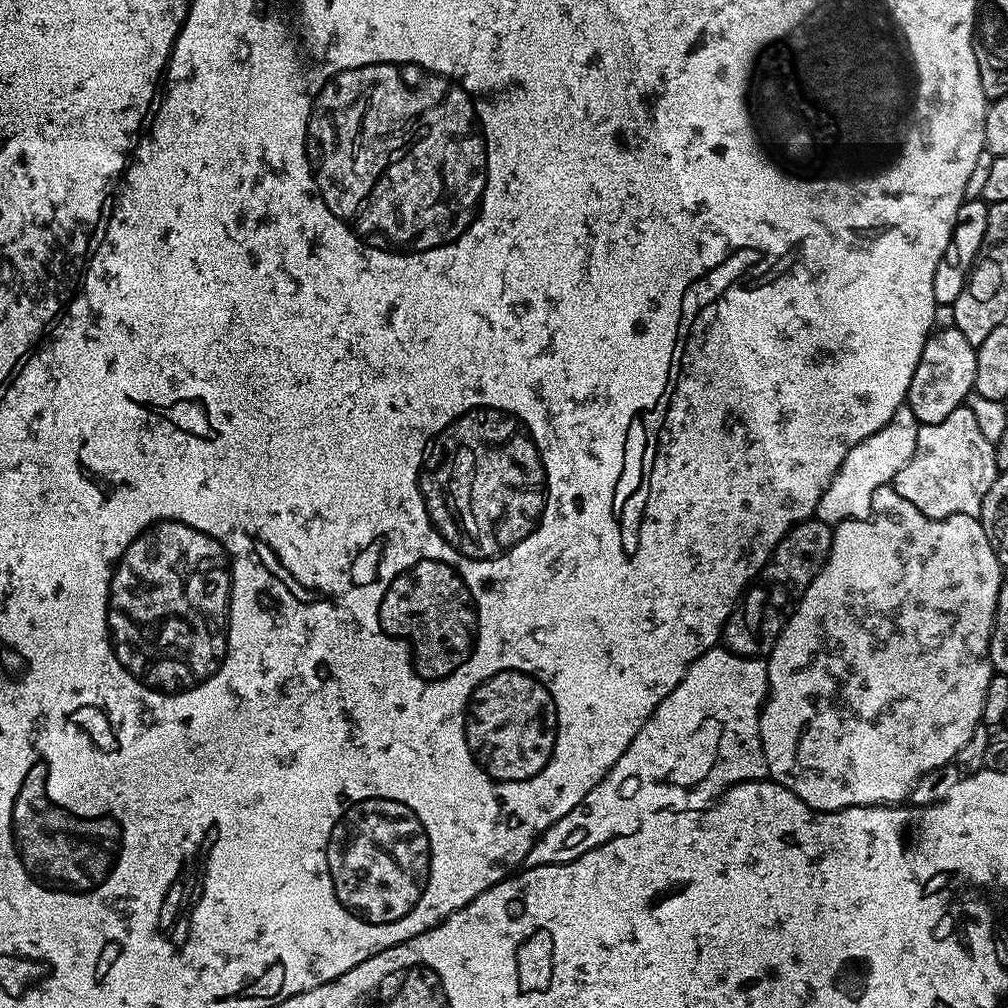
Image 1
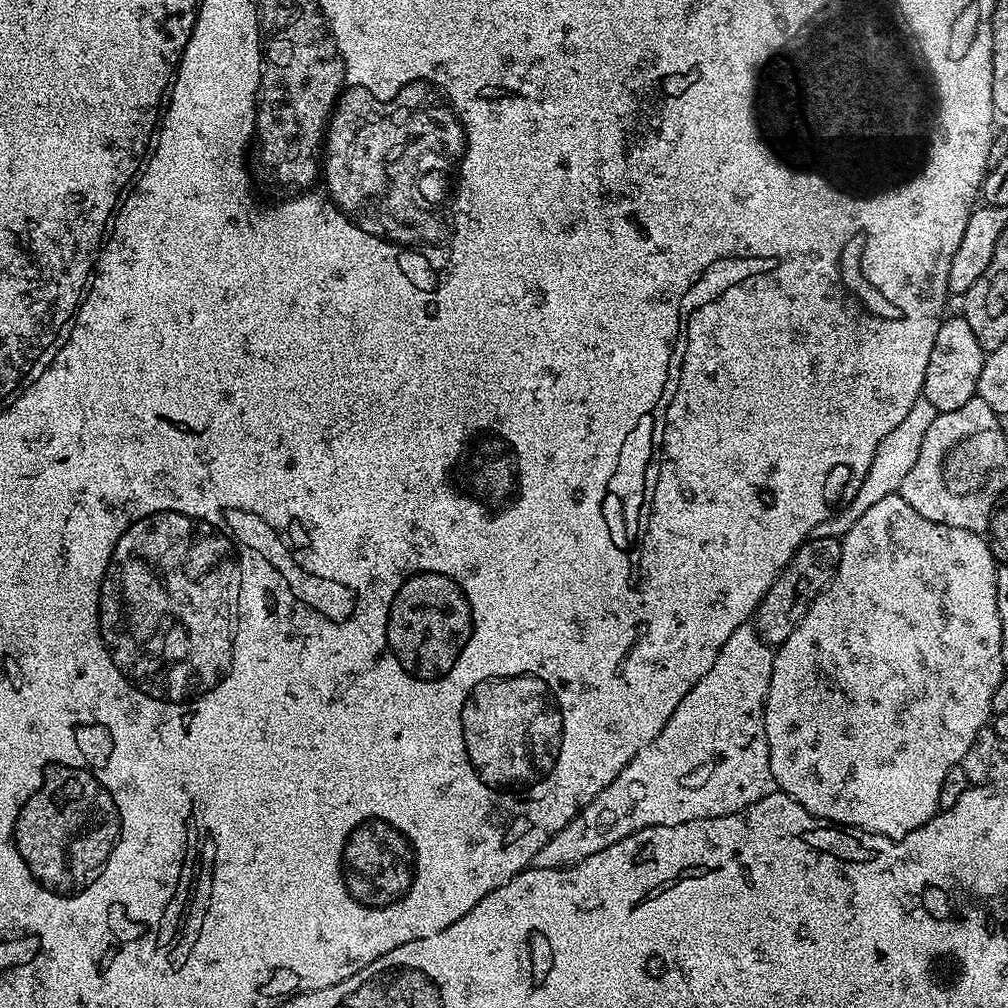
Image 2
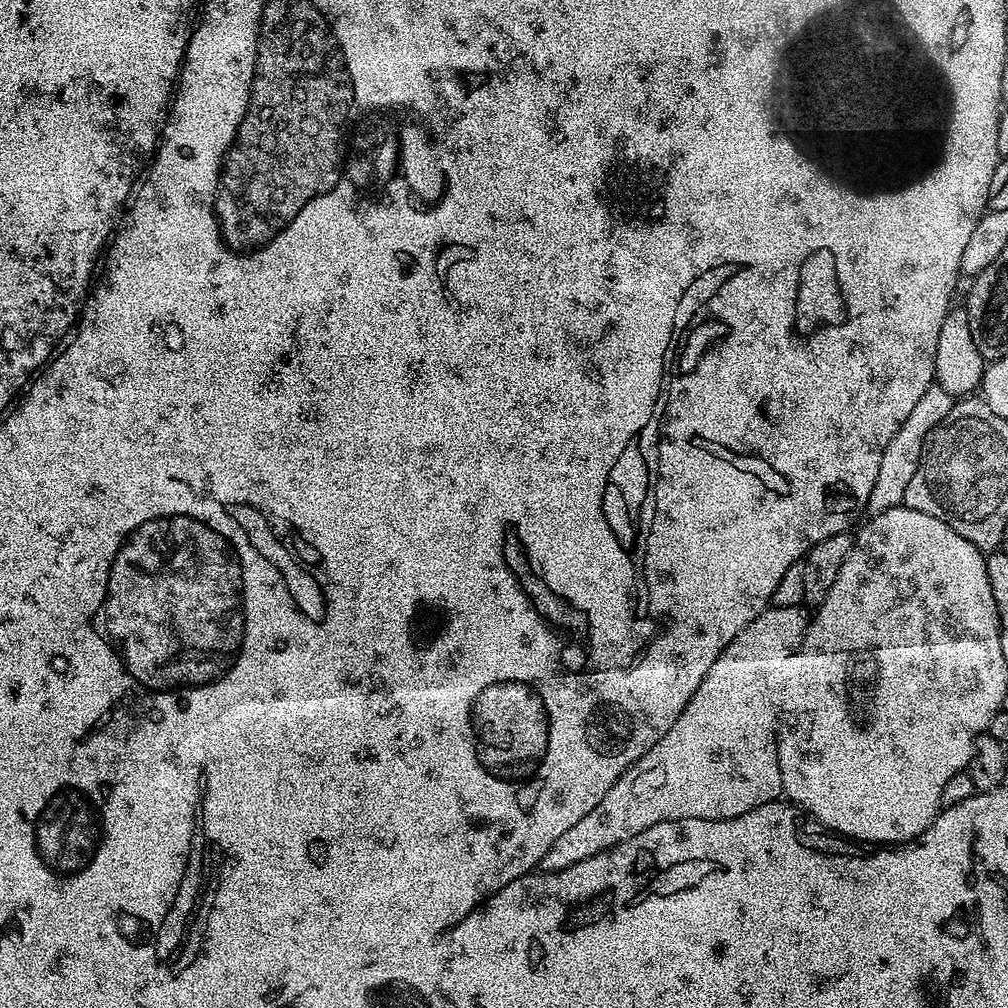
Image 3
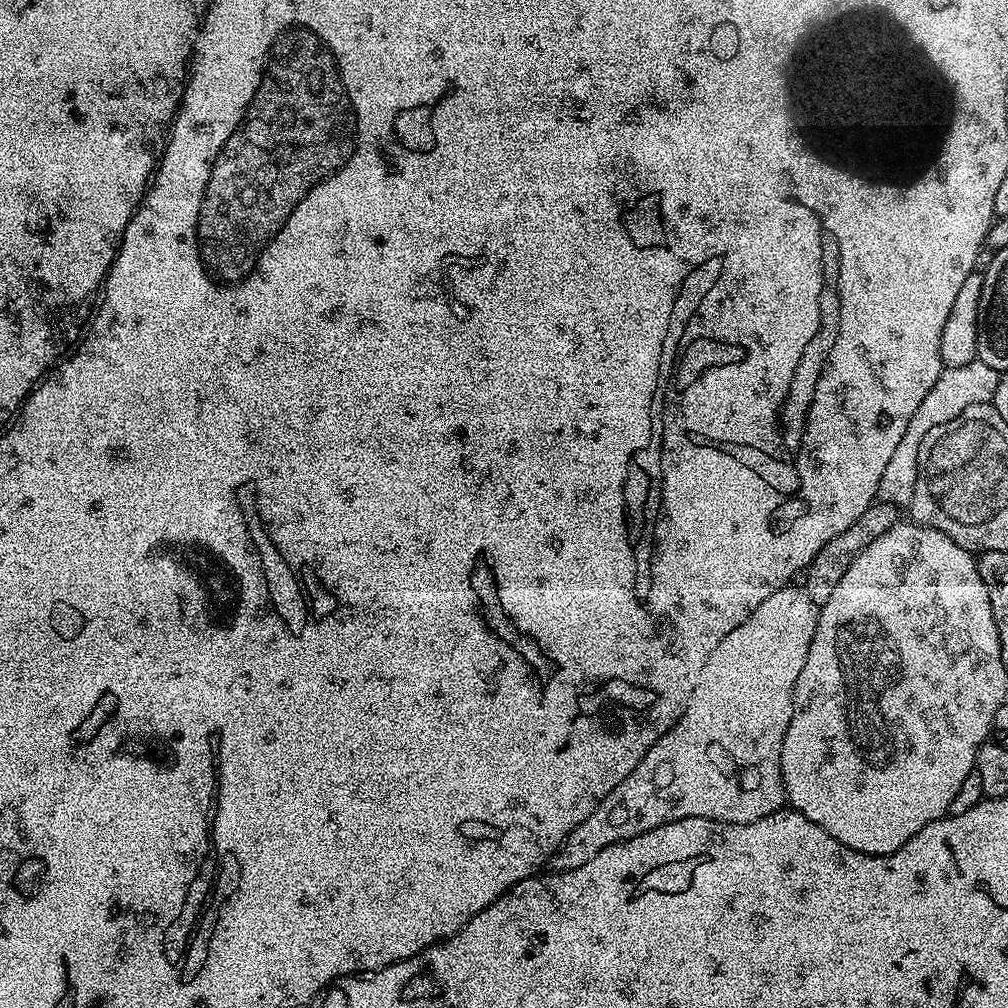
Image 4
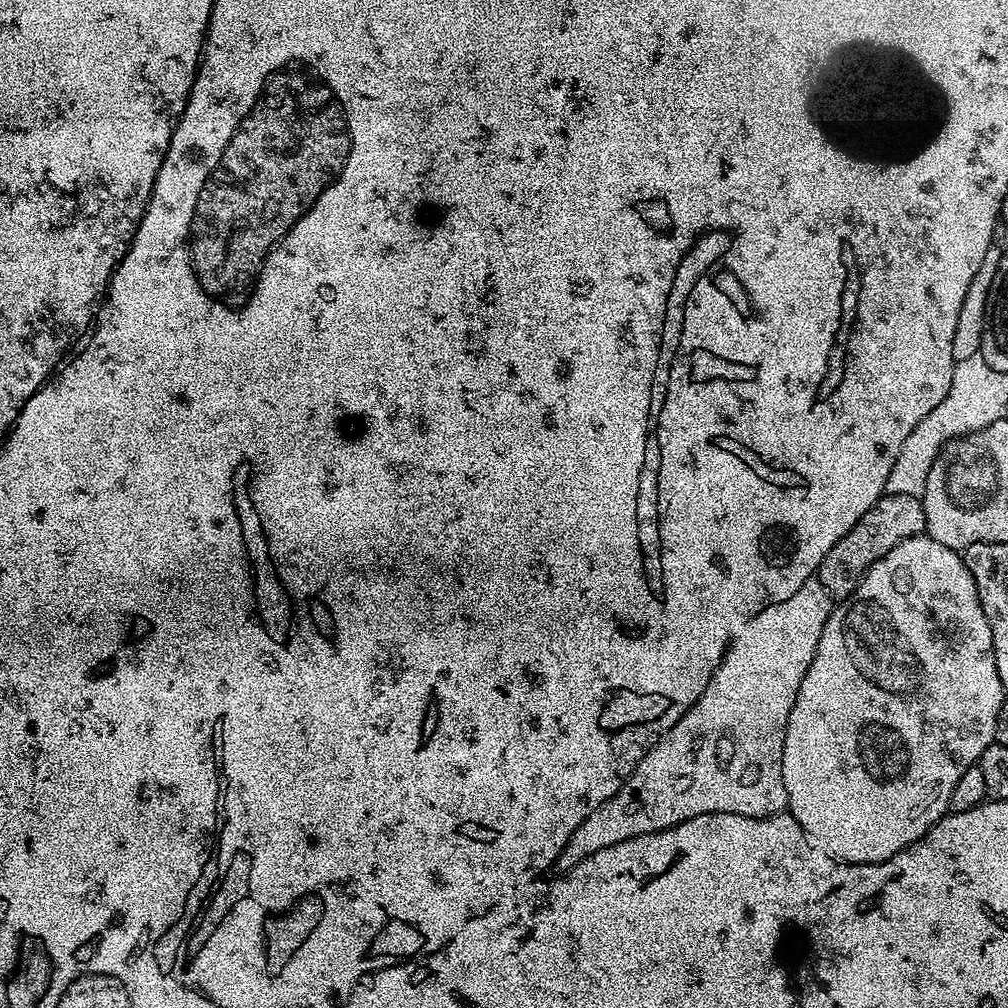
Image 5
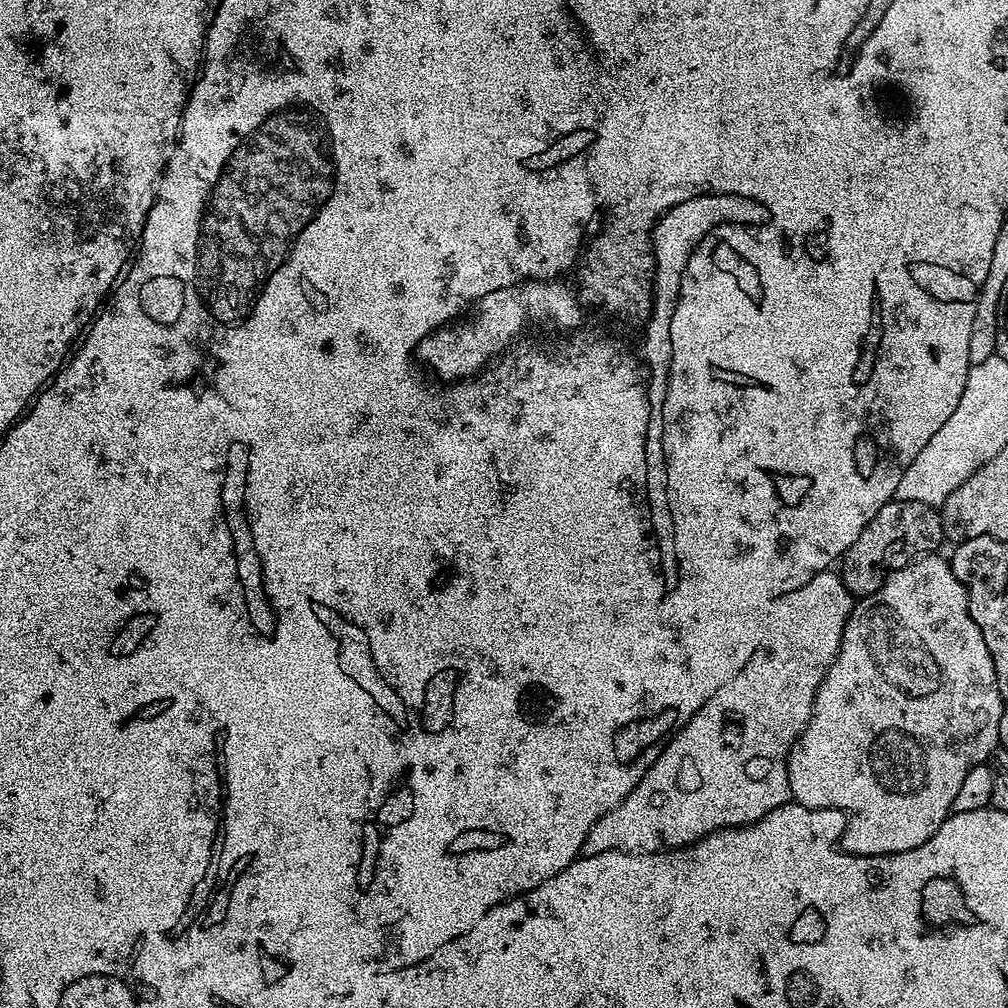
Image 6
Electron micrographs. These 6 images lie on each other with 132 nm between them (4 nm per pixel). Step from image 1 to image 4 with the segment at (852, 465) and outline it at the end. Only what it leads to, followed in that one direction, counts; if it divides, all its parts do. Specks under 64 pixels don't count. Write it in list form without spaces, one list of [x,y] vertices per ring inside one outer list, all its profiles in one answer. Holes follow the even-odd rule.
[[[974,359],[966,366],[954,366],[942,369],[938,374],[938,382],[930,389],[930,394],[922,398],[918,410],[914,410],[914,418],[910,418],[910,426],[906,426],[906,434],[890,457],[890,463],[882,474],[882,482],[878,482],[876,495],[879,503],[893,504],[898,510],[907,509],[908,503],[914,498],[914,482],[918,482],[918,446],[922,446],[922,438],[926,438],[926,430],[934,430],[934,426],[942,426],[942,422],[950,422],[950,418],[958,418],[966,406],[989,403],[998,390],[1000,373],[986,362]]]

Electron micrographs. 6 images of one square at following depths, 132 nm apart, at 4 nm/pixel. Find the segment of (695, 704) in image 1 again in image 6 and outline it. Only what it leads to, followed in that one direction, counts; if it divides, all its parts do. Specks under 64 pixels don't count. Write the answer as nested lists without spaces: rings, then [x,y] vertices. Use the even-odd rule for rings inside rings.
[[[832,570],[819,572],[817,576],[810,578],[810,582],[806,582],[806,586],[798,586],[798,590],[790,590],[790,594],[774,601],[772,607],[768,609],[766,631],[763,633],[761,646],[752,655],[750,662],[746,662],[743,670],[730,682],[726,682],[722,690],[715,692],[690,718],[690,722],[686,722],[686,726],[682,726],[679,732],[661,748],[658,758],[652,763],[650,770],[646,770],[638,786],[634,786],[632,793],[617,808],[611,808],[602,818],[598,818],[598,822],[594,822],[594,826],[590,826],[590,834],[586,834],[586,842],[582,849],[583,855],[593,856],[607,852],[663,852],[674,848],[686,848],[689,844],[696,844],[704,836],[719,832],[722,828],[739,828],[745,824],[755,824],[774,809],[789,803],[788,755],[792,752],[796,741],[800,739],[800,735],[804,733],[804,727],[808,725],[809,718],[812,717],[816,695],[838,654],[842,634],[846,630],[846,622],[850,618],[853,607],[852,593],[842,582],[840,575]]]

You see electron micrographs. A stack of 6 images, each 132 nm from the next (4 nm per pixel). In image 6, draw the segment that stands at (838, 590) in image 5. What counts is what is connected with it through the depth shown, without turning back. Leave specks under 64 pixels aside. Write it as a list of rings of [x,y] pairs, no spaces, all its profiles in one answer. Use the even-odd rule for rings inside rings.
[[[895,498],[864,527],[862,534],[858,534],[858,542],[846,550],[838,564],[838,574],[842,582],[847,586],[853,597],[859,598],[874,594],[884,584],[884,579],[889,572],[896,572],[899,568],[904,568],[914,560],[919,560],[921,556],[927,556],[935,553],[940,543],[945,543],[944,523],[940,521],[939,511],[931,504],[922,502],[906,502]]]

